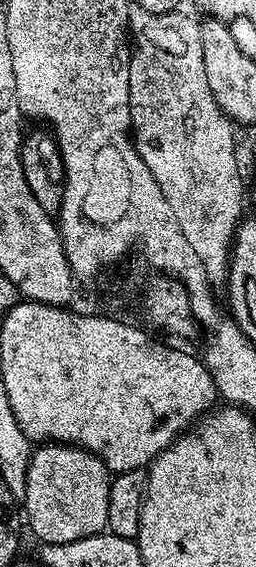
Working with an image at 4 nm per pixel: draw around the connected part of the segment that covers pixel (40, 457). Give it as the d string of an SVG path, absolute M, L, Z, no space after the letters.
M70 443L40 444L31 454L25 479L25 495L21 499L26 528L28 525L40 537L43 545L64 545L104 532L107 529L109 487L112 476L107 464L88 449L81 449Z

